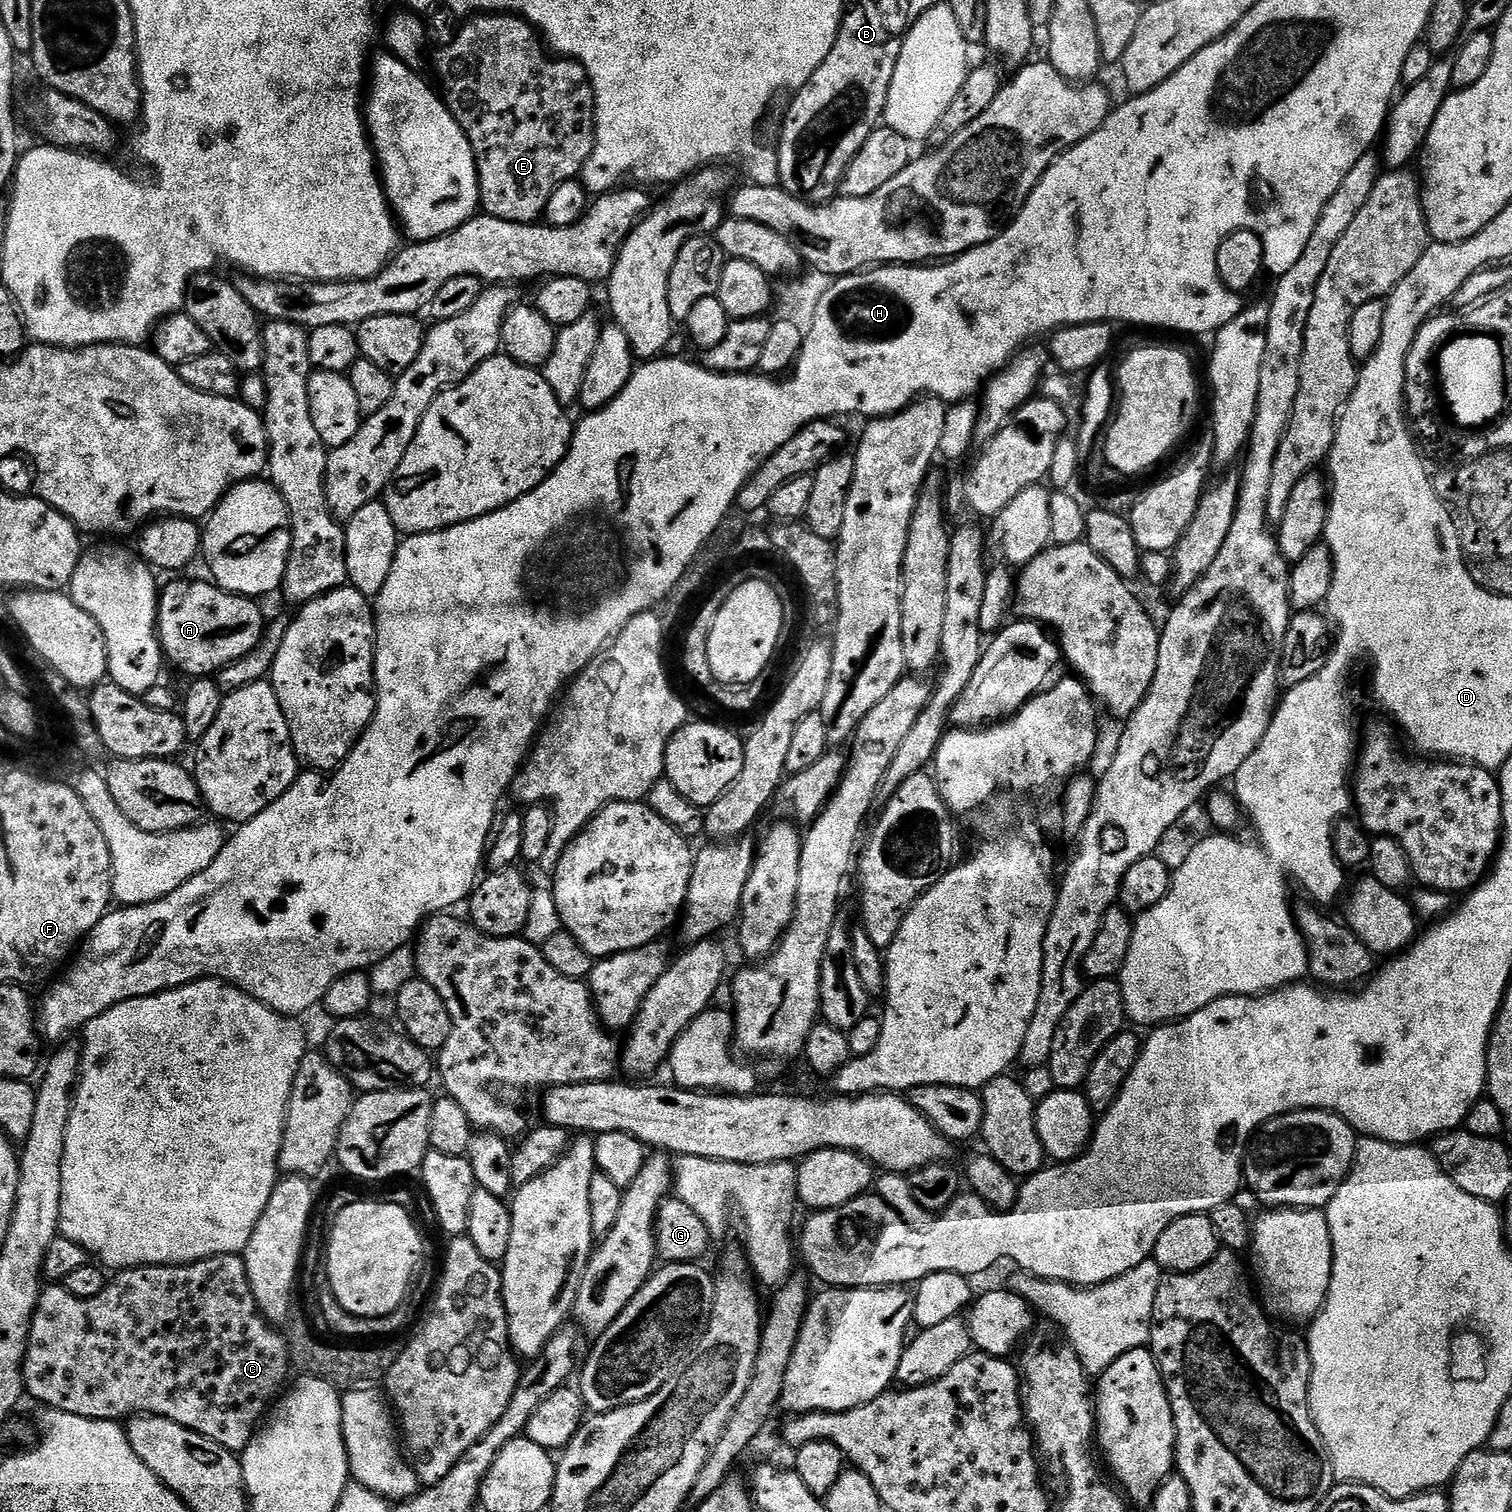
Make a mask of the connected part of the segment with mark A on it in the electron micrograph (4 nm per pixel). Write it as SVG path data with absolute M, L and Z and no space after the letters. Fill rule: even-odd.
M180 578L173 584L164 584L159 593L159 608L157 610L156 631L159 633L160 645L167 663L181 668L188 678L208 678L220 671L230 662L250 654L259 646L266 631L264 612L255 599L247 596L236 596L233 592L223 592L215 583L192 584L184 592L184 584Z

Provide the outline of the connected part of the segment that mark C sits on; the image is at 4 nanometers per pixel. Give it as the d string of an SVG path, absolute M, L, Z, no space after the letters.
M243 1255L211 1256L205 1260L195 1260L192 1264L175 1266L130 1268L113 1275L102 1290L102 1294L85 1300L74 1298L74 1294L67 1292L63 1286L48 1287L41 1291L40 1301L36 1304L36 1313L32 1315L32 1325L24 1355L24 1386L29 1397L32 1395L38 1403L44 1404L40 1406L56 1408L59 1412L69 1412L91 1420L124 1422L138 1415L170 1418L170 1422L178 1422L182 1427L218 1442L218 1446L240 1454L252 1441L266 1413L273 1407L274 1401L285 1387L284 1379L288 1376L288 1344L284 1341L280 1330L273 1327L260 1312L248 1281Z

